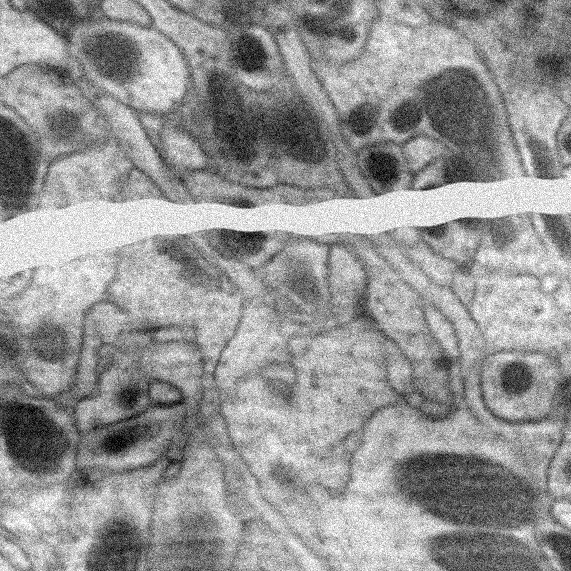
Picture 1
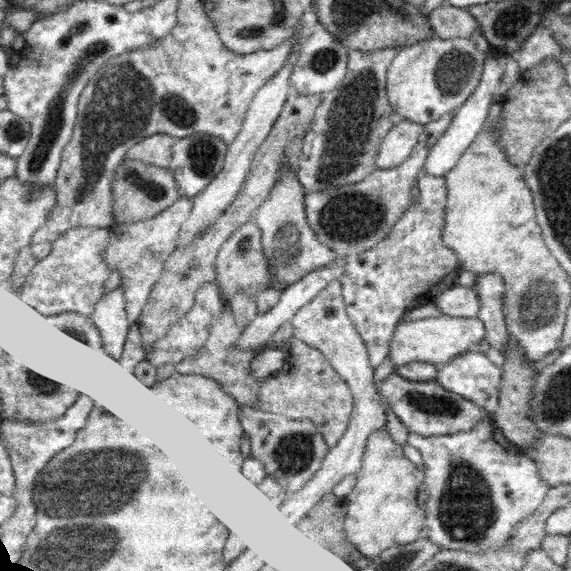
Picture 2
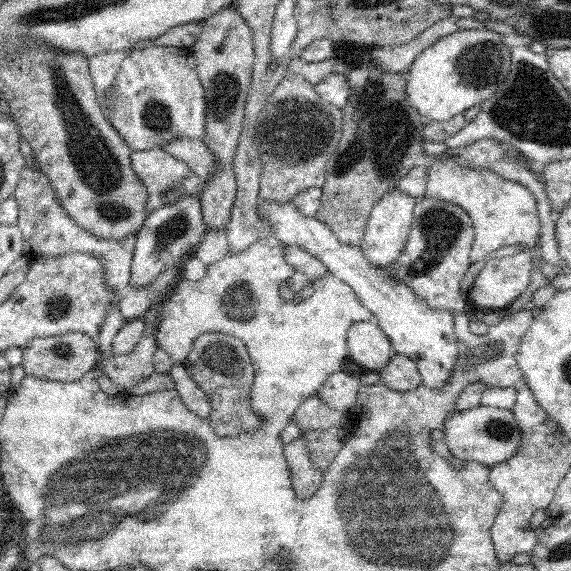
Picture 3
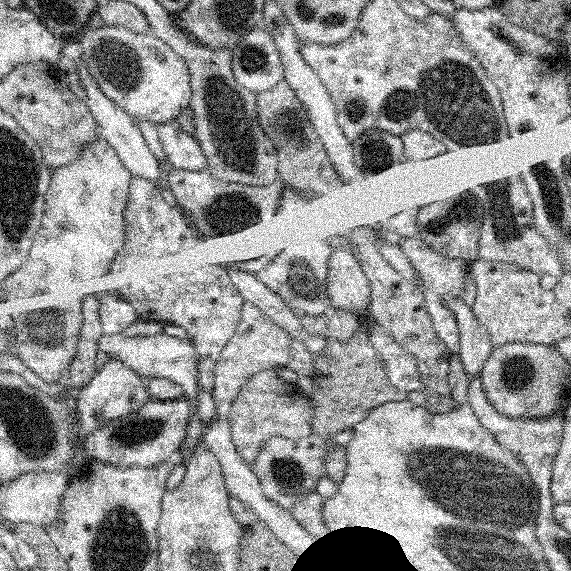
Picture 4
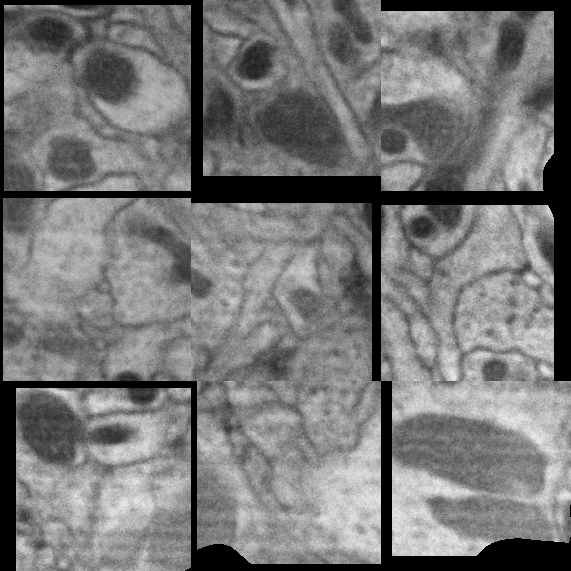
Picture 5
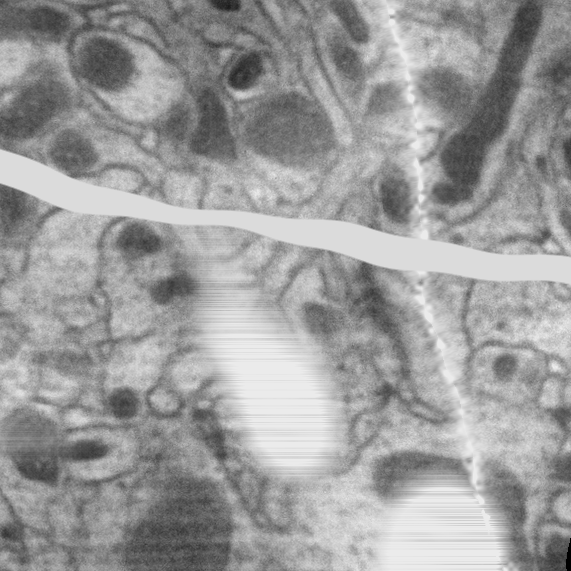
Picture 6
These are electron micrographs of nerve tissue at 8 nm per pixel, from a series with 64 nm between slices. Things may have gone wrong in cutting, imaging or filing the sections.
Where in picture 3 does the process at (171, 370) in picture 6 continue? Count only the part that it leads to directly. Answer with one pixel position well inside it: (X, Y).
(367, 347)

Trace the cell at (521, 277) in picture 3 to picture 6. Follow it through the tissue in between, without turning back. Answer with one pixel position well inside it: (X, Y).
(80, 313)

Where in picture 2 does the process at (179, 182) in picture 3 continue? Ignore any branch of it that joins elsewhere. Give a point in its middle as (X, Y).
(155, 150)

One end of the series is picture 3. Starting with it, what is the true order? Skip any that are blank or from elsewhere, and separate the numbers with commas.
3, 6, 5, 1, 4, 2

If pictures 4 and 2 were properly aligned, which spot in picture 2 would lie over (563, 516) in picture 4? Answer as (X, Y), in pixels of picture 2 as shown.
(4, 506)

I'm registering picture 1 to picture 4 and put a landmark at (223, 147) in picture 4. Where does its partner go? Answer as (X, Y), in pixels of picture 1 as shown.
(225, 147)

